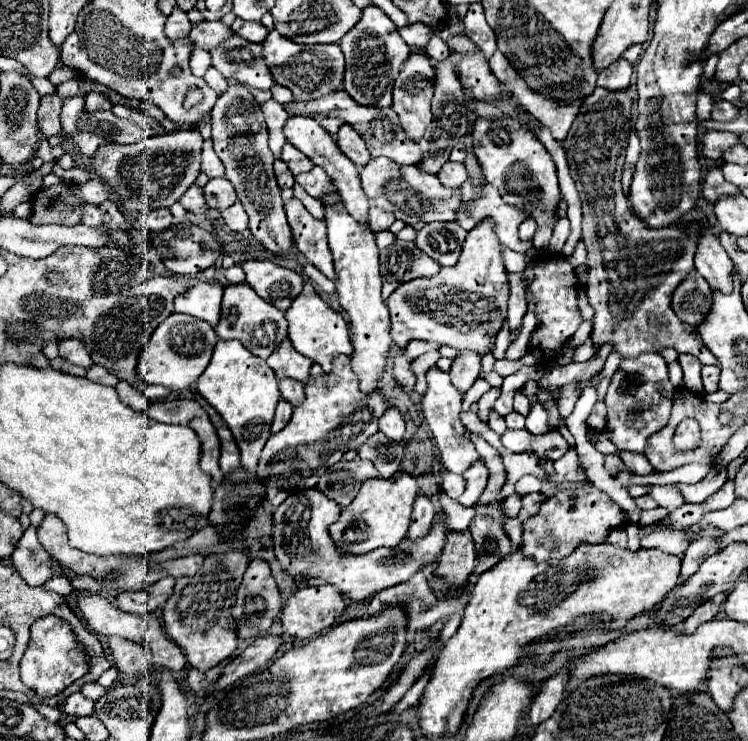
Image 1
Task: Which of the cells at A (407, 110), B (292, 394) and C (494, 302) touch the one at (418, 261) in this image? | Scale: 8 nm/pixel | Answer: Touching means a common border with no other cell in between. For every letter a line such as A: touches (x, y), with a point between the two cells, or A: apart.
A: apart
B: apart
C: touches (412, 279)

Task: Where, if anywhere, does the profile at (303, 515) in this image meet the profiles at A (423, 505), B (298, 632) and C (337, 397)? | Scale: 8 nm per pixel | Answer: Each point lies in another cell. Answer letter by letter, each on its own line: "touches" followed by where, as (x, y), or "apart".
A: touches (424, 531)
B: touches (337, 589)
C: touches (303, 489)

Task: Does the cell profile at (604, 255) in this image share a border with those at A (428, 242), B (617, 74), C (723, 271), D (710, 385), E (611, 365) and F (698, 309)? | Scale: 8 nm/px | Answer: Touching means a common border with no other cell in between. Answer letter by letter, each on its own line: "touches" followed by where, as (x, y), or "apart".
A: apart
B: touches (611, 88)
C: touches (694, 256)
D: touches (709, 364)
E: touches (618, 352)
F: touches (672, 305)

